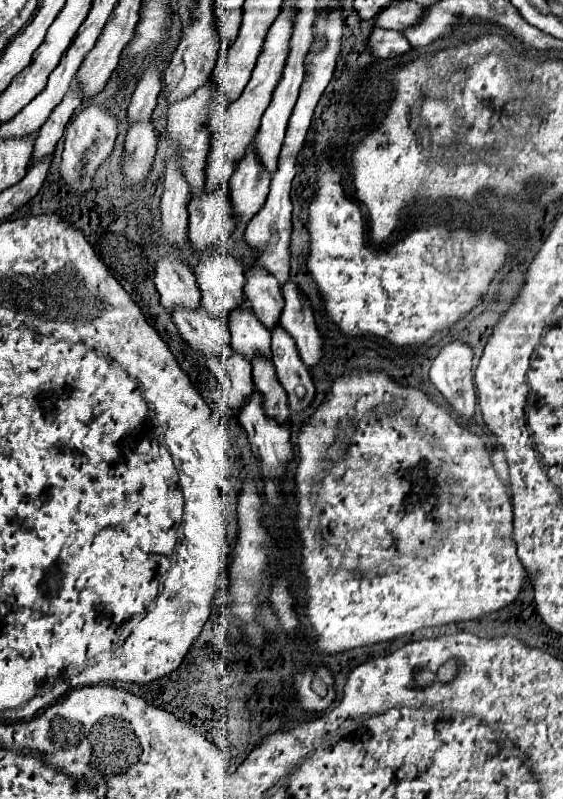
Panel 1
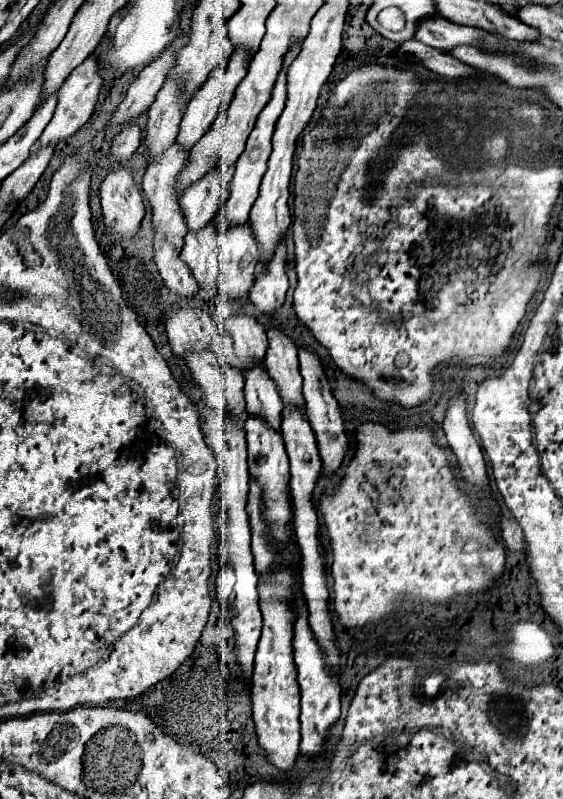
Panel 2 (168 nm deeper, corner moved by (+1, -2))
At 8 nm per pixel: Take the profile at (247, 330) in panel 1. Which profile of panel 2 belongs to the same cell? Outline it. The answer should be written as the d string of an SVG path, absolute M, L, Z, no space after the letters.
M252 367L246 371L246 409L250 415L264 415L276 431L280 431L280 411L284 403L276 391L276 385L264 367Z

